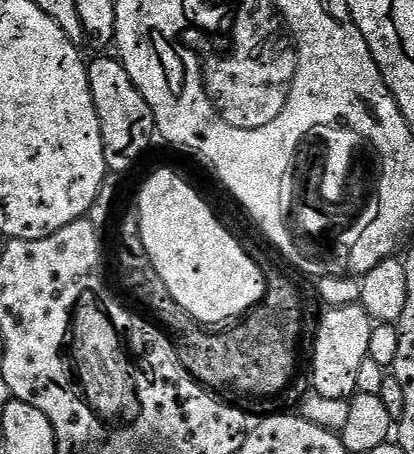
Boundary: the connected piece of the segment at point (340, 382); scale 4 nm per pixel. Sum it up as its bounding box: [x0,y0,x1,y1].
[311,305,373,400]

